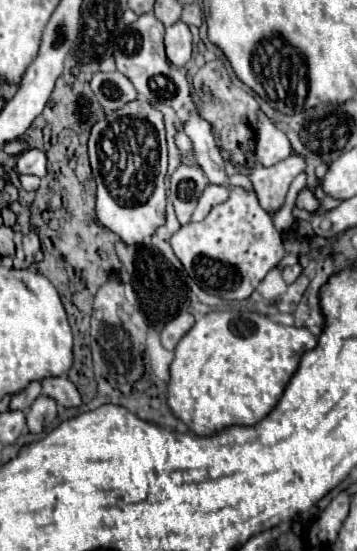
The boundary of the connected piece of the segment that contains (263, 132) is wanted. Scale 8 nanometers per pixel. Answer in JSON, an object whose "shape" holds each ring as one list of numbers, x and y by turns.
{"shape":[[260,112,258,114,258,142,256,158,262,166,274,166,292,154,286,136]]}

